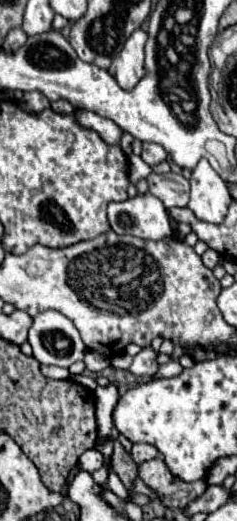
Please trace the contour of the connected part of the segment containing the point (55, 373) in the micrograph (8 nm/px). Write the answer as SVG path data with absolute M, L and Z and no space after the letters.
M41 365L41 373L49 379L69 379L69 371L67 369L61 369L61 367L55 367L55 365Z

